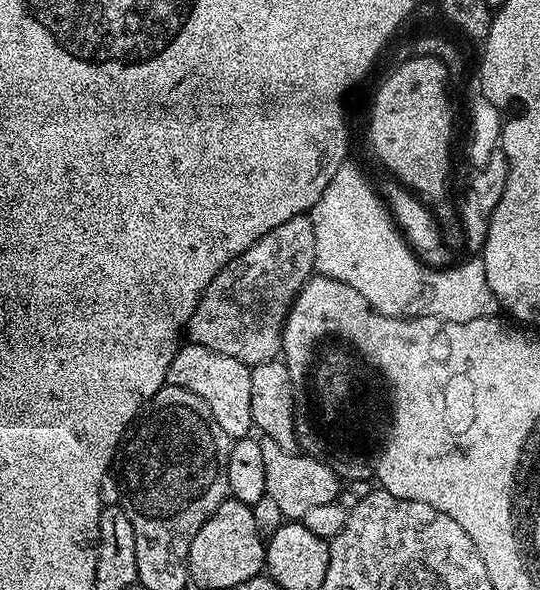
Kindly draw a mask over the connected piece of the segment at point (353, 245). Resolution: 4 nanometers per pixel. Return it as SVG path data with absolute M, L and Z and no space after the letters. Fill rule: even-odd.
M352 162L343 163L339 170L335 170L335 178L327 182L327 190L323 190L319 202L315 202L311 215L315 226L316 271L363 294L374 312L402 318L430 316L462 324L475 318L492 316L498 311L495 294L487 286L484 263L480 259L469 258L473 260L467 261L466 264L454 263L444 268L429 268L422 264L406 243L378 189L375 190L369 185L368 178Z

